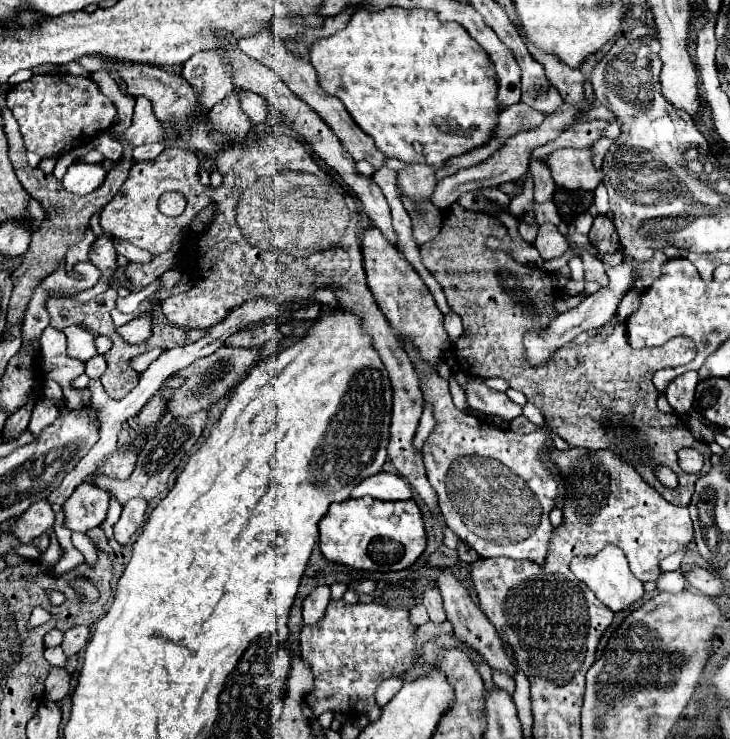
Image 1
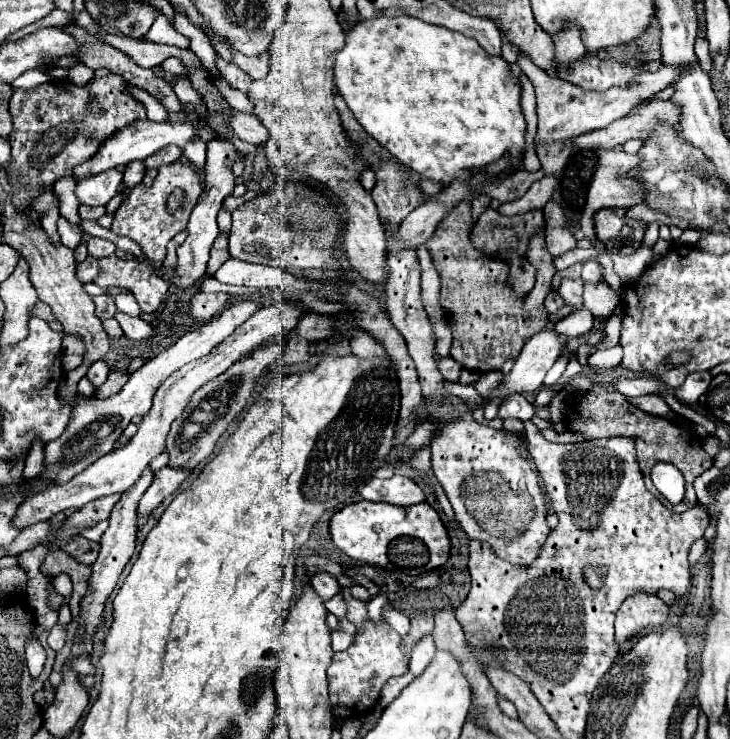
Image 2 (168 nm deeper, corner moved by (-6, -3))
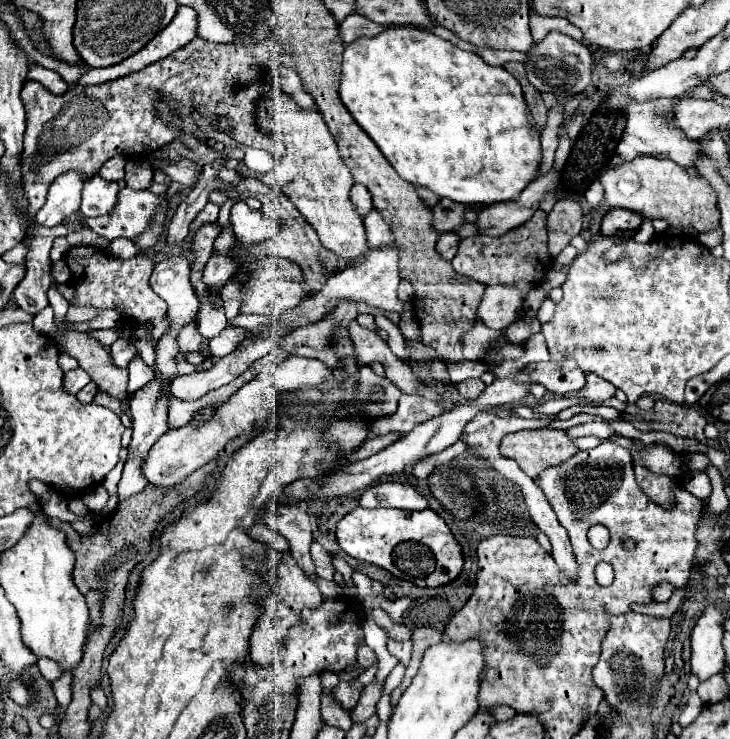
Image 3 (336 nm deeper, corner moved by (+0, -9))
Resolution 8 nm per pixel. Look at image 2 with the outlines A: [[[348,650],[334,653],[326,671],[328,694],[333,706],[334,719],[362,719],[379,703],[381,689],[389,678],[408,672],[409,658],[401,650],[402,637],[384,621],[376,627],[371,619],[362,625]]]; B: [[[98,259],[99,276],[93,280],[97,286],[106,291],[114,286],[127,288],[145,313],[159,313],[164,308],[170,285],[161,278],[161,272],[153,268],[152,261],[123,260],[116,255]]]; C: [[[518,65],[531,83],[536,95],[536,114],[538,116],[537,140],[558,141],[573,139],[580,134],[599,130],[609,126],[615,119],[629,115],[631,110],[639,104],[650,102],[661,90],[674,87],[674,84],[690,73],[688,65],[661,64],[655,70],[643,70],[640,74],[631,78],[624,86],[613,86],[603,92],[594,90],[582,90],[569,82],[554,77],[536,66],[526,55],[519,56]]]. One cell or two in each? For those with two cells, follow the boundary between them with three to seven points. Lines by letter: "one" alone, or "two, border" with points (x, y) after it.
A: one
B: one
C: one

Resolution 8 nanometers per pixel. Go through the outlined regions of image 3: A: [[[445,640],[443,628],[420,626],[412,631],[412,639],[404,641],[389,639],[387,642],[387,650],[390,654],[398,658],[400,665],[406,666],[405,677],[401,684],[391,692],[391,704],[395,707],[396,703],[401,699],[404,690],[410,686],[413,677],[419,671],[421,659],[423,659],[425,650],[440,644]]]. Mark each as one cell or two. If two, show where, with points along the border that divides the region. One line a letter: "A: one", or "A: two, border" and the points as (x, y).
A: two, border (412, 639), (411, 655), (408, 663), (405, 665)

